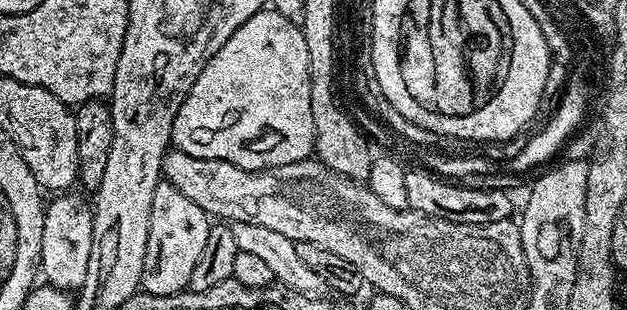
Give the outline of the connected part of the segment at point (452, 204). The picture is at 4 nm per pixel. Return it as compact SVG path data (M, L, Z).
M425 167L406 168L407 199L409 208L435 219L447 219L451 223L499 223L514 216L513 201L501 189L468 189L468 184L454 183L452 180L438 176Z

